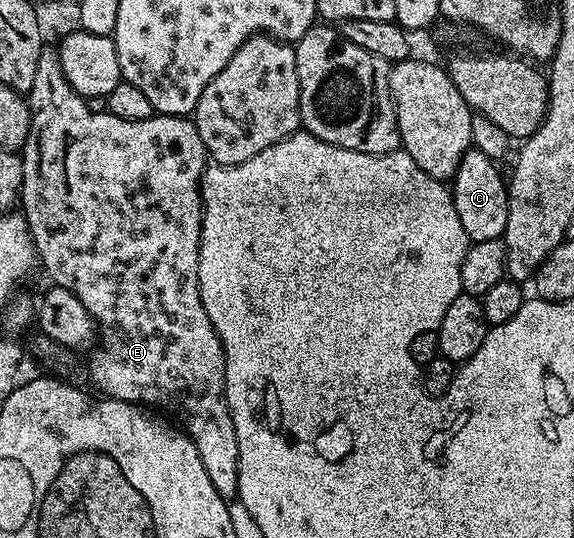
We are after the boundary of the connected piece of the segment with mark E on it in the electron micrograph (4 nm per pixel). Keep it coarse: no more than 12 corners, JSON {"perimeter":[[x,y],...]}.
{"perimeter":[[43,49],[20,210],[99,395],[238,497],[198,287],[196,124],[97,114]]}

